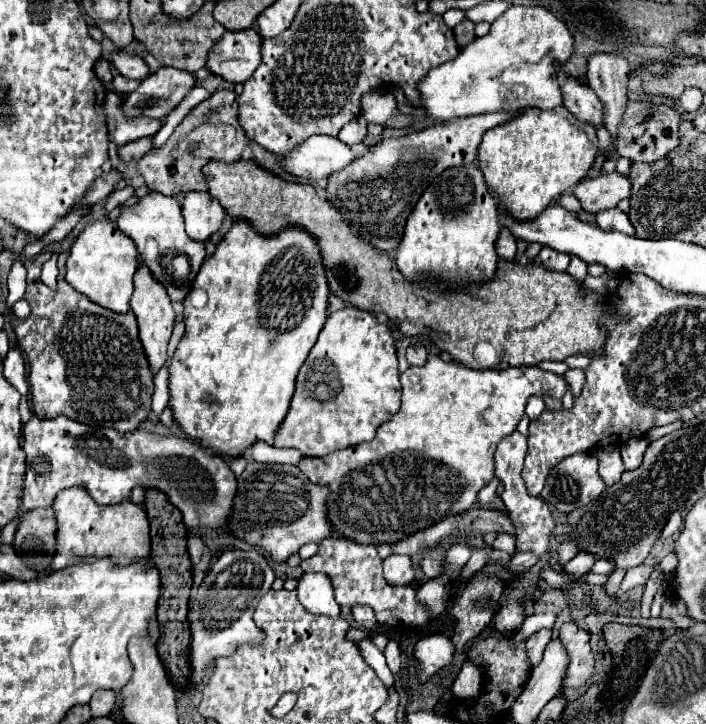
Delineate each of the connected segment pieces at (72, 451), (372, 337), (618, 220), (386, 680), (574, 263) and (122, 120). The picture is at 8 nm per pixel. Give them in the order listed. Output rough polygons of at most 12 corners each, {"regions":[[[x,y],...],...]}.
{"regions":[[[24,423],[26,511],[158,489],[222,529],[236,477],[190,439]],[[332,313],[276,447],[324,457],[400,409],[394,337]],[[618,207],[596,215],[604,231],[634,235],[628,215]],[[372,639],[358,641],[364,661],[376,671],[386,687],[392,677],[384,653]],[[572,257],[568,273],[576,281],[584,281],[588,275],[588,265],[578,257]],[[107,92],[102,106],[116,145],[154,137],[162,121],[125,118],[123,96]]]}

